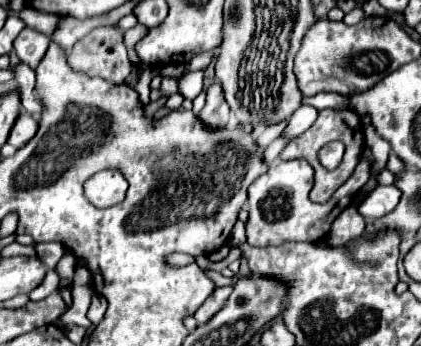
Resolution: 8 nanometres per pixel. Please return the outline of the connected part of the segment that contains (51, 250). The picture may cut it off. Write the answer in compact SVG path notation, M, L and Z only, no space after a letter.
M58 242L38 243L35 250L39 259L46 264L48 268L54 268L62 256L68 251L68 248Z

